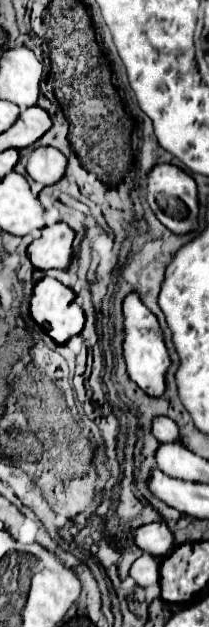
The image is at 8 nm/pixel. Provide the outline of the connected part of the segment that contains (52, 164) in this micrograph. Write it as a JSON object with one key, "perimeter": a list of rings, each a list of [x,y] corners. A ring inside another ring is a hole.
{"perimeter":[[[35,148],[27,160],[27,174],[41,182],[43,186],[51,186],[65,176],[67,158],[57,148]]]}

